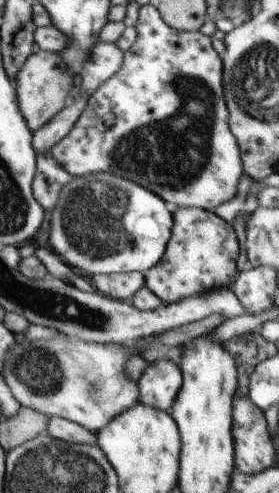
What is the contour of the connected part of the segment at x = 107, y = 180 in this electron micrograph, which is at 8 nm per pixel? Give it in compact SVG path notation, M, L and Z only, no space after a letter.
M94 173L73 177L73 181L60 191L50 221L49 243L68 265L86 277L120 272L143 273L162 259L173 225L173 209L156 193L111 173Z

